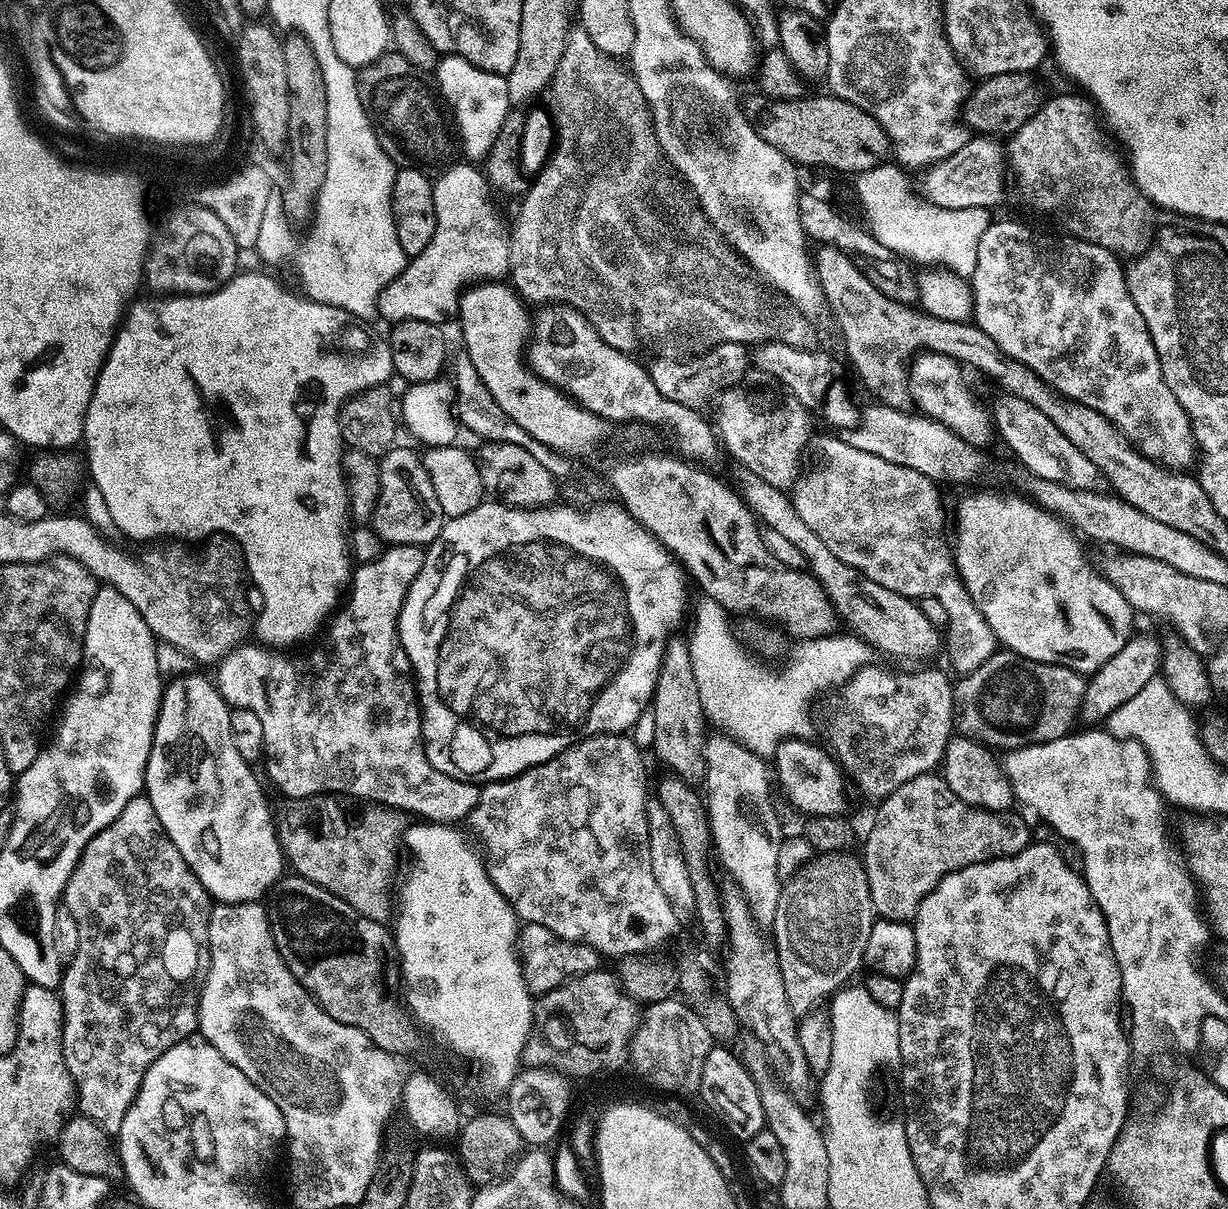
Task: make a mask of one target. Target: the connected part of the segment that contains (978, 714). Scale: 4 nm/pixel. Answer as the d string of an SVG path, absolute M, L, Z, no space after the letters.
M997 650L978 670L955 681L952 710L961 733L971 734L993 749L1041 744L1067 736L1077 727L1076 719L1082 716L1078 700L1084 700L1083 680L1085 677L1072 668L1034 662L1007 650Z

